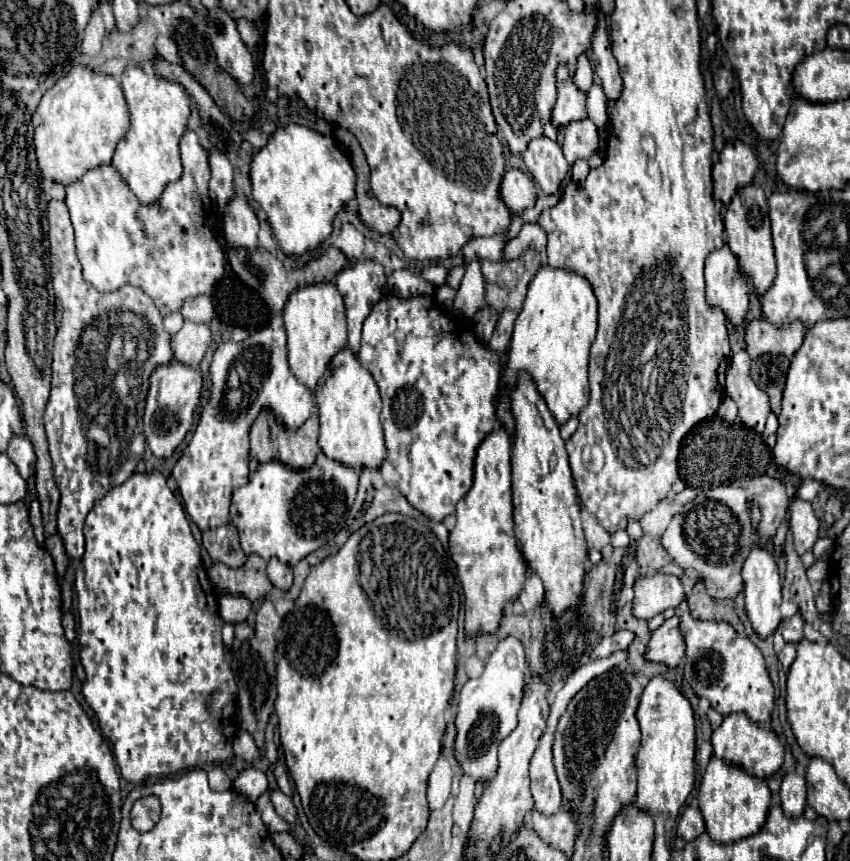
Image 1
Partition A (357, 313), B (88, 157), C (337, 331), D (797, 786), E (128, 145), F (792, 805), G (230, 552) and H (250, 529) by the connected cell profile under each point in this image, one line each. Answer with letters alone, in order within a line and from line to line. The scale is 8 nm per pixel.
A
B
C
D F
E
G
H

